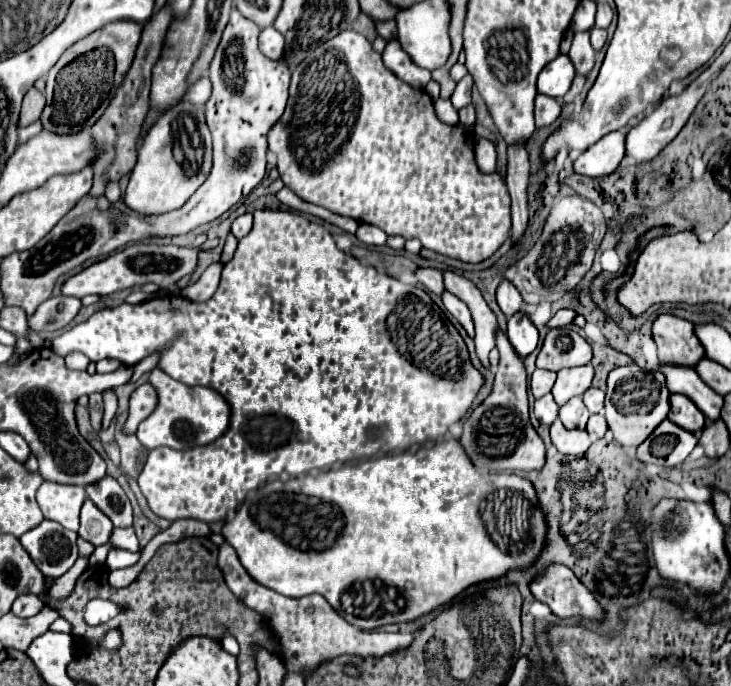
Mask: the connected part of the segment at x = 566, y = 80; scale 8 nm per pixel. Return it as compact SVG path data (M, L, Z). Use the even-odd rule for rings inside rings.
M560 54L550 64L546 64L544 72L540 72L538 92L548 94L552 98L562 98L572 86L574 76L576 76L576 70L572 68L572 60L568 60L566 54Z

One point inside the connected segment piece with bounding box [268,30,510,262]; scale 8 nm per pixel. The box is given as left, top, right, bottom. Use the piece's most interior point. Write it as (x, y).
(355, 139)

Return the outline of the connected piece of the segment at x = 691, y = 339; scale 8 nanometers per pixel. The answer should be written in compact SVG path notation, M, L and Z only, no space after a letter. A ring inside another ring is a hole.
M672 314L658 316L652 326L652 336L658 346L658 358L664 364L694 368L698 360L706 356L694 332L694 324L684 318Z

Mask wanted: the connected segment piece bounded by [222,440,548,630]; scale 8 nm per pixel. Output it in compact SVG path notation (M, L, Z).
M446 440L446 442L438 442L432 448L420 448L418 452L408 452L408 454L398 454L398 456L380 456L380 458L372 458L366 460L358 466L344 466L338 470L328 470L328 472L320 472L318 476L304 476L304 478L290 478L286 482L282 480L272 480L268 484L264 484L262 488L250 492L246 496L246 500L240 504L240 508L236 510L236 516L232 522L228 522L222 528L222 534L226 538L226 542L230 546L234 546L234 550L238 552L238 558L242 562L242 566L248 570L248 574L260 582L262 586L290 596L290 598L302 598L308 594L322 594L328 604L352 626L360 628L360 630L374 630L386 624L402 624L402 622L414 622L430 612L434 612L436 608L440 608L442 604L450 602L452 598L460 596L464 590L468 590L472 584L482 584L488 580L498 580L502 576L506 576L510 570L526 570L530 568L540 552L546 548L548 542L548 520L544 516L544 510L540 508L540 502L536 500L536 488L532 488L532 482L526 478L518 480L518 486L530 486L530 552L520 552L520 554L506 554L502 552L492 536L486 530L486 524L482 520L482 512L480 512L480 504L486 500L486 492L492 494L496 490L494 486L496 474L480 474L478 468L472 464L472 460L468 460L468 454L464 452L464 448L460 448L460 444L456 440Z

